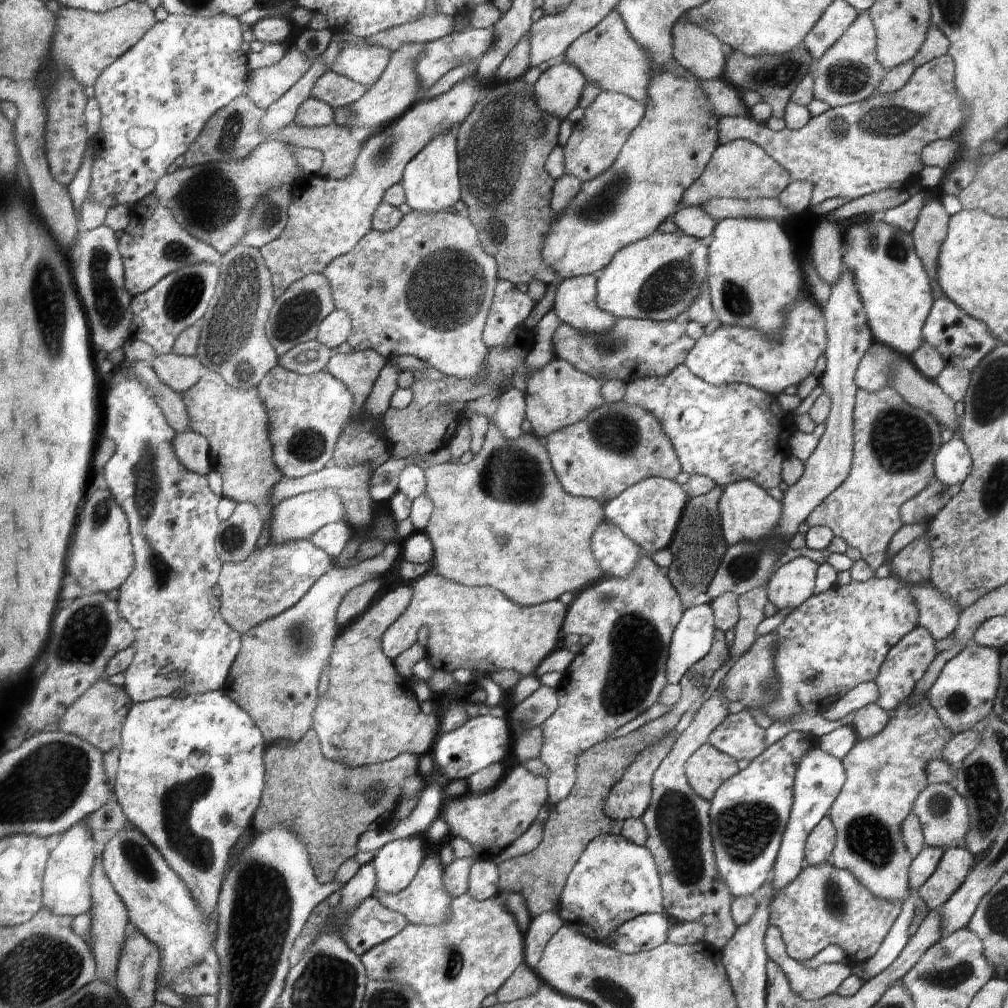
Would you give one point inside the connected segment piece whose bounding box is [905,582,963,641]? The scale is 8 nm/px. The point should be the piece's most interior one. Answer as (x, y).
(939, 614)

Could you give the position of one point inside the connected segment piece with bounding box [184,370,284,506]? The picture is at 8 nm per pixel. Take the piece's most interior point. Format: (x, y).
(235, 421)

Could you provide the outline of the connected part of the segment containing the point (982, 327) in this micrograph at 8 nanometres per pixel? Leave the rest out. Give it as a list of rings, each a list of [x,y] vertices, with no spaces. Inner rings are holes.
[[[946,296],[934,300],[930,314],[926,316],[926,322],[922,326],[922,336],[923,340],[932,344],[940,353],[945,366],[957,365],[958,368],[966,368],[971,373],[998,344],[997,337],[990,332],[985,321],[976,320]]]

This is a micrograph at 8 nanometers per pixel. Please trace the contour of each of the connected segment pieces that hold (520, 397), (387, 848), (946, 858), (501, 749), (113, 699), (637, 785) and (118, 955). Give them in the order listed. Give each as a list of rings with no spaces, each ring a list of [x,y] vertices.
[[[512,388],[501,394],[497,412],[487,419],[489,424],[494,424],[504,436],[514,440],[523,433],[520,426],[524,422],[525,414],[525,393]]]
[[[420,838],[396,839],[378,849],[371,860],[377,873],[377,891],[396,894],[405,891],[416,878],[424,860]]]
[[[964,847],[945,849],[937,870],[918,888],[920,902],[929,911],[944,906],[964,886],[969,872],[973,870],[972,866],[974,866],[974,858],[969,849]]]
[[[488,714],[469,718],[463,726],[439,736],[432,755],[439,777],[451,782],[466,780],[490,764],[501,762],[500,758],[504,758],[506,750],[508,750],[508,724],[504,722],[504,718],[494,718]]]
[[[102,678],[69,708],[62,722],[59,723],[59,728],[70,734],[81,736],[107,753],[118,747],[118,744],[123,744],[125,722],[134,705],[133,697],[126,692],[124,687],[110,684],[108,680]]]
[[[668,734],[668,738],[662,738],[660,742],[656,742],[654,746],[648,746],[644,748],[636,760],[626,768],[624,776],[610,788],[608,792],[608,798],[604,802],[602,807],[602,815],[612,818],[612,820],[626,820],[627,818],[638,818],[649,808],[650,800],[652,799],[653,792],[653,775],[656,774],[657,768],[660,766],[662,760],[668,754],[668,751],[673,746],[674,738],[673,734]]]
[[[97,858],[97,864],[92,872],[91,884],[94,908],[90,910],[90,932],[85,936],[88,944],[92,946],[96,962],[98,962],[98,979],[115,979],[118,968],[122,962],[122,952],[126,948],[126,930],[130,926],[131,916],[125,900],[120,896],[118,889],[114,886],[113,880],[106,874],[102,858]]]

